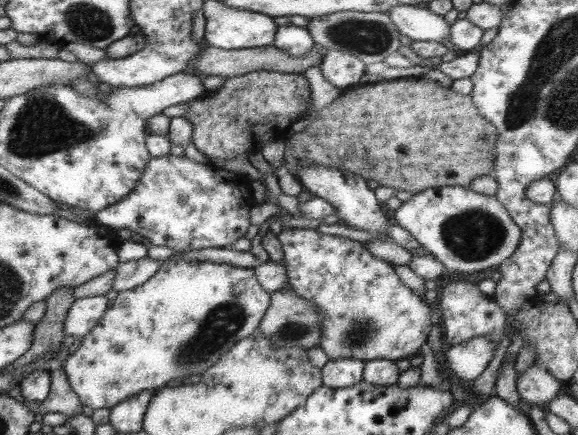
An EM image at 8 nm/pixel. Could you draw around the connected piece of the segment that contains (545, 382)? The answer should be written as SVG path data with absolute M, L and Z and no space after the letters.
M535 365L527 367L516 377L515 385L519 398L531 406L543 407L544 403L562 393L562 383L546 369Z

